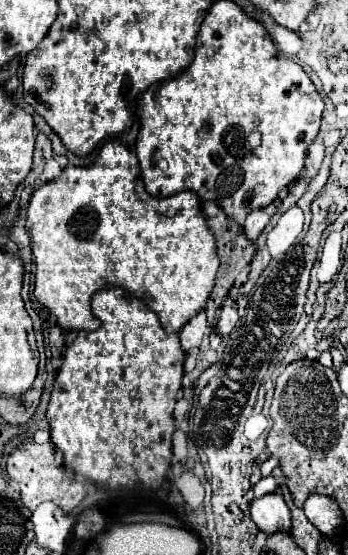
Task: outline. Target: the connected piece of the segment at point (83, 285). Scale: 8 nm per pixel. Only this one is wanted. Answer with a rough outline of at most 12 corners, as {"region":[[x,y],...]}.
{"region":[[105,142],[37,188],[35,298],[97,328],[115,284],[177,332],[205,308],[217,242],[191,190],[145,192]]}

